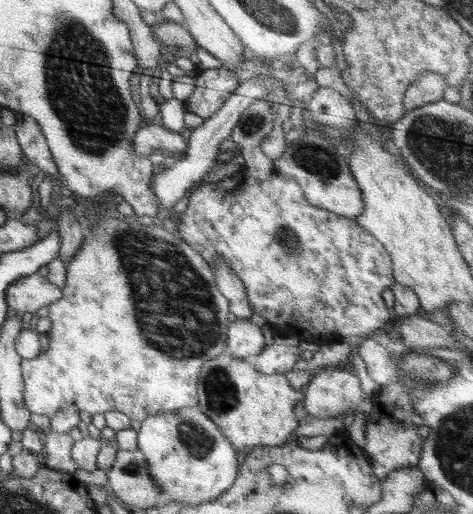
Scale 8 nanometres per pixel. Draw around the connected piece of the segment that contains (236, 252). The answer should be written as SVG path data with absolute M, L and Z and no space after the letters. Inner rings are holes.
M241 172L232 174L231 177L223 178L222 181L216 181L216 183L200 185L188 197L188 207L178 217L178 225L180 227L176 230L182 241L196 251L198 256L202 256L204 262L211 269L215 269L216 257L222 256L222 260L226 262L226 265L243 281L253 313L260 315L269 325L274 327L277 333L289 336L292 341L297 337L300 340L305 338L319 339L318 344L320 345L330 342L331 339L342 340L346 337L356 341L379 331L390 320L390 311L388 311L388 307L382 299L382 291L390 288L395 279L393 278L391 258L384 250L382 244L371 233L360 228L355 220L341 217L326 209L308 204L308 201L304 201L304 197L302 197L302 189L299 188L299 185L286 177L282 177L282 175L278 175L276 172L273 172L266 181L256 181L252 177L244 177Z

